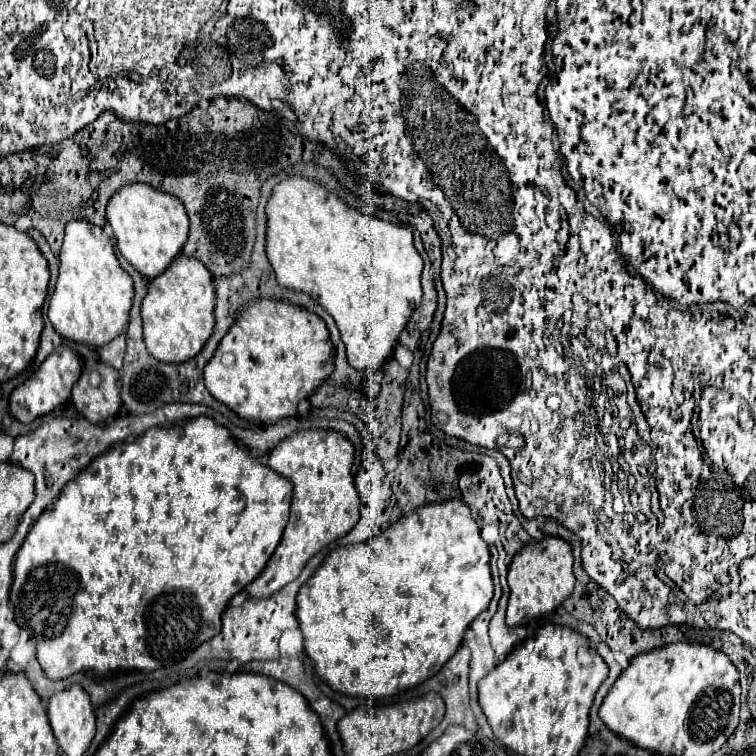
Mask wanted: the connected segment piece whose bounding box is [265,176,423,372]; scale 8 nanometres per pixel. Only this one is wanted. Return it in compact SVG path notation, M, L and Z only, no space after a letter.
M289 176L281 180L265 206L267 214L267 244L265 252L277 276L277 282L285 288L299 290L317 300L335 320L341 332L341 340L347 348L349 364L377 372L387 358L391 358L399 332L405 328L409 316L421 302L421 270L423 260L413 246L411 230L395 226L391 222L365 216L363 212L345 204L337 194L325 190L323 184L311 178Z

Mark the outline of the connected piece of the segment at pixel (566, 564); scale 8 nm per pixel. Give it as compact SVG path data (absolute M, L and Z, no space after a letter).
M555 536L527 544L527 548L521 548L509 564L507 584L509 584L511 594L509 594L505 622L509 626L527 624L533 618L553 612L573 592L573 586L575 586L571 544L567 544L563 538L555 538Z

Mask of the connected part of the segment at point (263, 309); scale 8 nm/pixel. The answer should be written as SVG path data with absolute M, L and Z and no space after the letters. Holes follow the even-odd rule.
M257 298L237 312L233 326L219 342L213 358L207 362L205 384L215 400L229 406L241 418L257 424L275 424L287 416L295 416L299 400L309 398L311 392L319 384L323 384L323 380L327 380L331 368L333 368L333 346L325 322L315 312L283 300ZM225 352L231 352L235 356L233 366L221 364L221 356Z

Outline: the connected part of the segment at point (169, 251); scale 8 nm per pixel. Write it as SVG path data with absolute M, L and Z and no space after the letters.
M127 184L121 190L117 190L107 204L107 222L113 228L113 236L117 240L117 248L121 252L121 256L125 260L129 260L129 264L147 278L159 276L173 262L173 258L181 252L181 248L187 240L187 232L189 232L189 218L187 218L187 212L185 212L181 200L157 190L153 186L147 186L147 184Z

